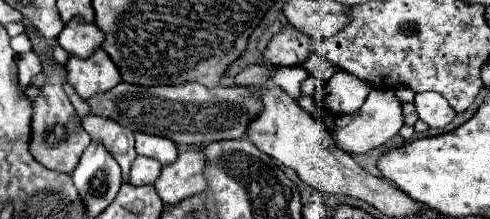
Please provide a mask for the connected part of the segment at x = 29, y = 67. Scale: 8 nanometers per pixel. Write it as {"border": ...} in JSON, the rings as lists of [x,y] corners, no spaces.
{"border":[[[34,52],[18,56],[16,64],[18,68],[19,87],[24,91],[26,86],[30,84],[32,76],[36,76],[36,74],[42,72],[42,66],[40,66],[40,60],[38,60],[38,56]]]}

